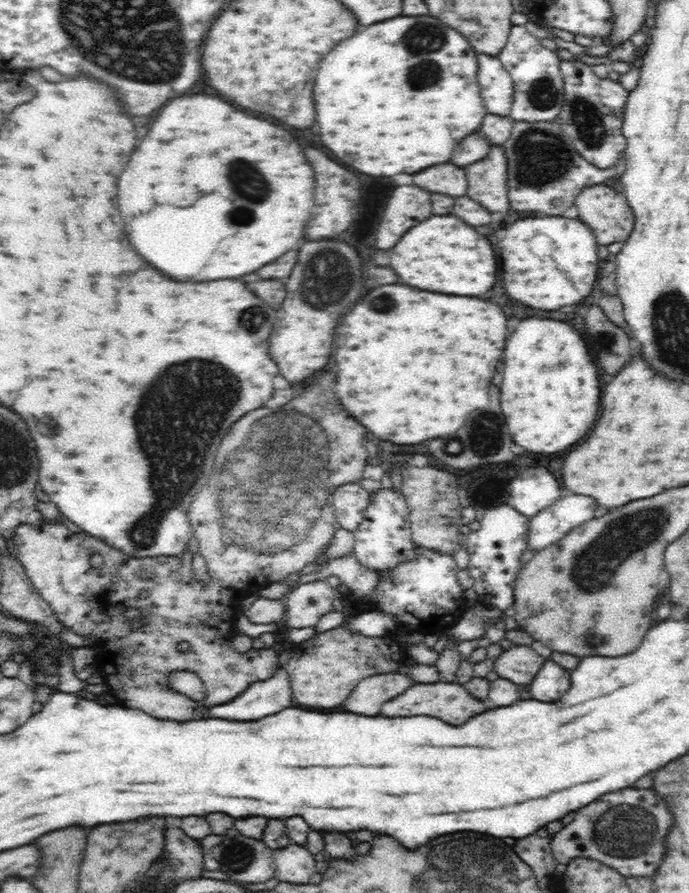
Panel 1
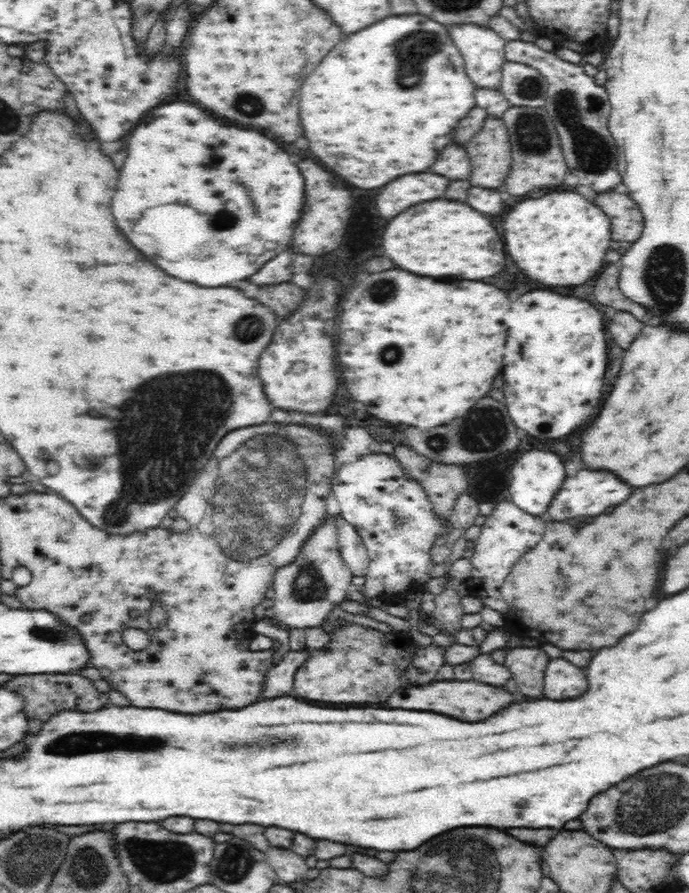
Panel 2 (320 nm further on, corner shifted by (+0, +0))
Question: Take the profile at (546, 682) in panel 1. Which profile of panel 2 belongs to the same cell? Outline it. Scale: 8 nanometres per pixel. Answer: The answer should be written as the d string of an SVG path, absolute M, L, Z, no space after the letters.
M564 657L552 659L546 668L544 696L552 700L568 700L586 692L586 674Z

